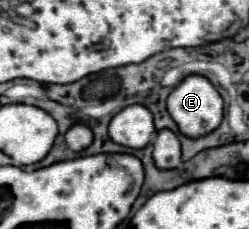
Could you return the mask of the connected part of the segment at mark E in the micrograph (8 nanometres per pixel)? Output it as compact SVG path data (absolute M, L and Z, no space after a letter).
M187 75L167 97L167 111L179 125L179 131L187 137L201 137L219 127L223 119L223 99L213 83L203 75Z

